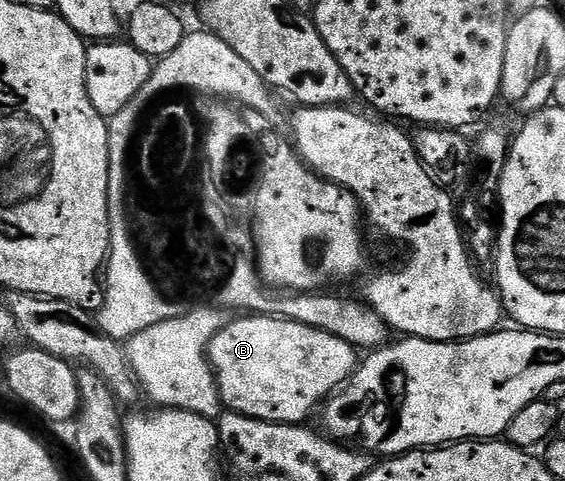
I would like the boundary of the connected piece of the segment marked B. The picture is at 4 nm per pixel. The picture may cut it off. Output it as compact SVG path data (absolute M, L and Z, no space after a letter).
M244 314L236 321L225 323L224 329L220 331L210 342L208 347L208 361L212 363L212 373L216 375L216 385L220 391L220 399L225 409L240 412L244 416L253 416L255 420L268 420L272 424L298 424L303 425L304 420L312 411L319 409L339 389L347 384L352 373L358 367L358 352L352 345L348 344L342 338L334 338L334 334L326 334L317 328L302 326L293 320L281 320L274 316L257 316L255 314Z

